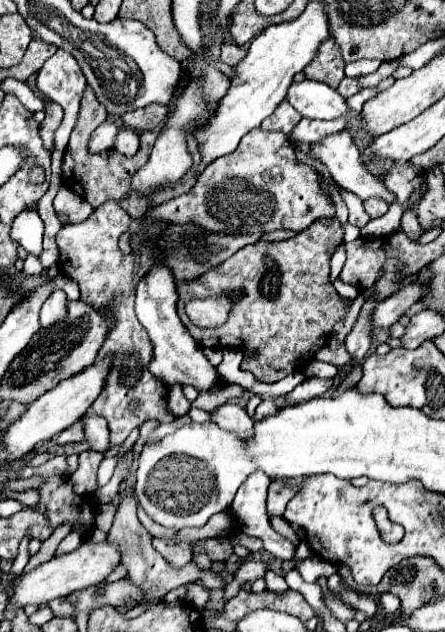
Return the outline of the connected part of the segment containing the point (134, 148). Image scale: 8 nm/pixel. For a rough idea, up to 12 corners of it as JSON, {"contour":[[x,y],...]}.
{"contour":[[120,127],[112,149],[126,157],[138,153],[138,135]]}

